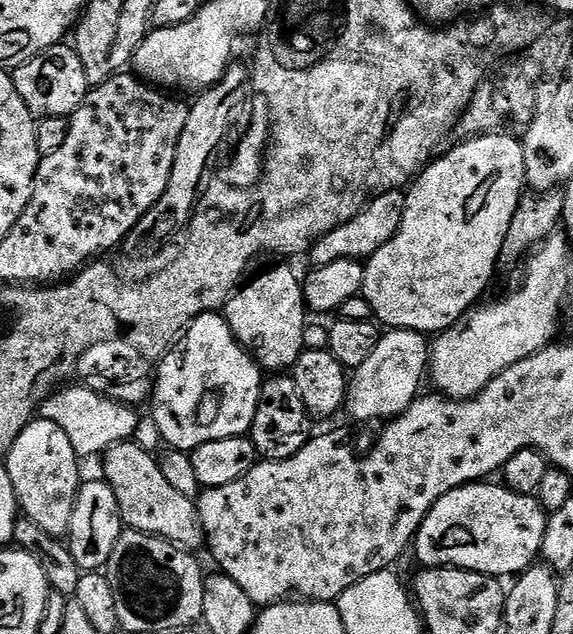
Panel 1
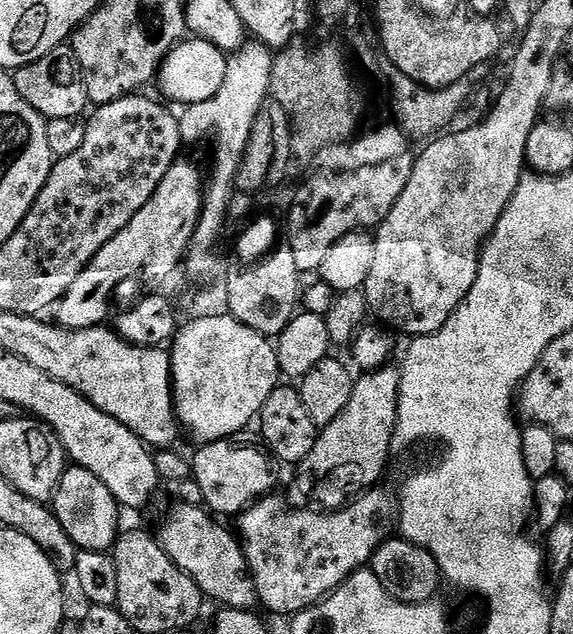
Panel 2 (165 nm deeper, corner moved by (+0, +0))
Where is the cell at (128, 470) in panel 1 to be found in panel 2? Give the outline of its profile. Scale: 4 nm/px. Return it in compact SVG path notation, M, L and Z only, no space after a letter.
M174 503L168 521L160 528L158 539L162 550L178 570L182 570L198 586L201 597L217 600L217 605L253 611L260 604L244 557L244 546L235 535L223 528L221 521L207 508Z

